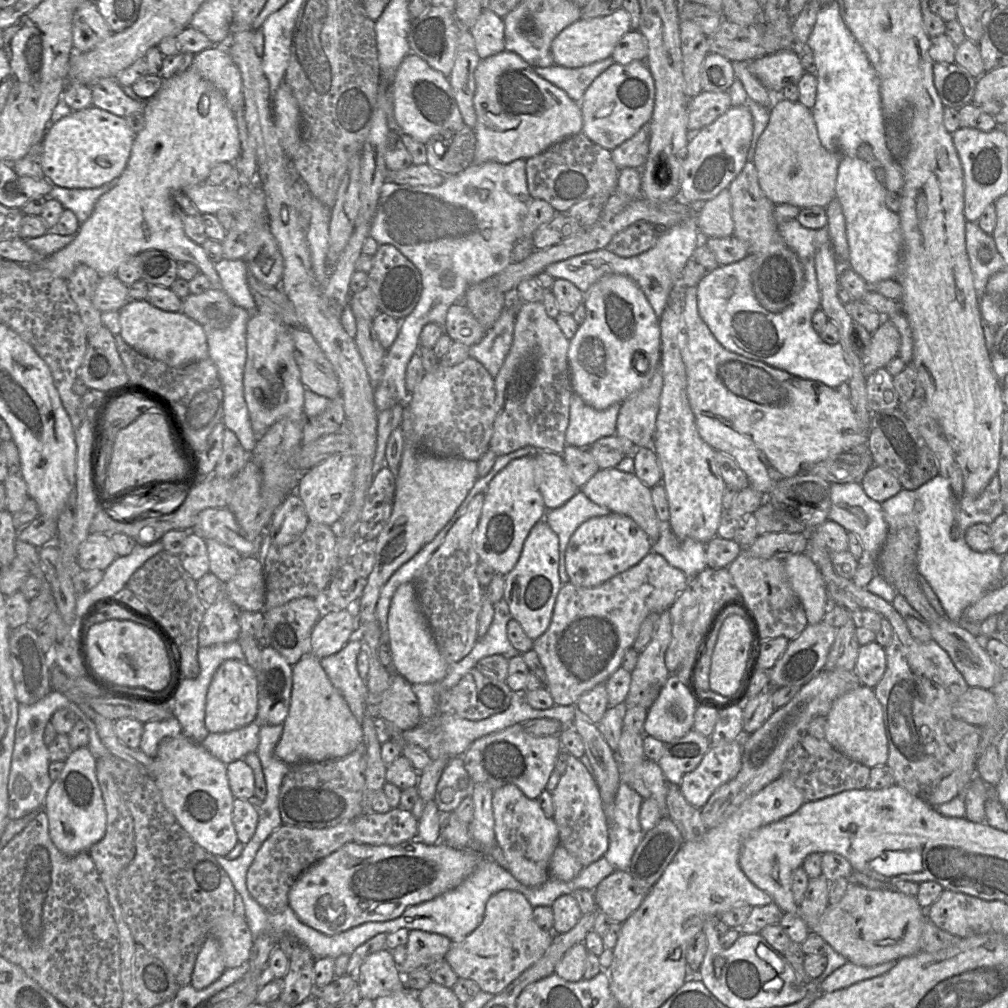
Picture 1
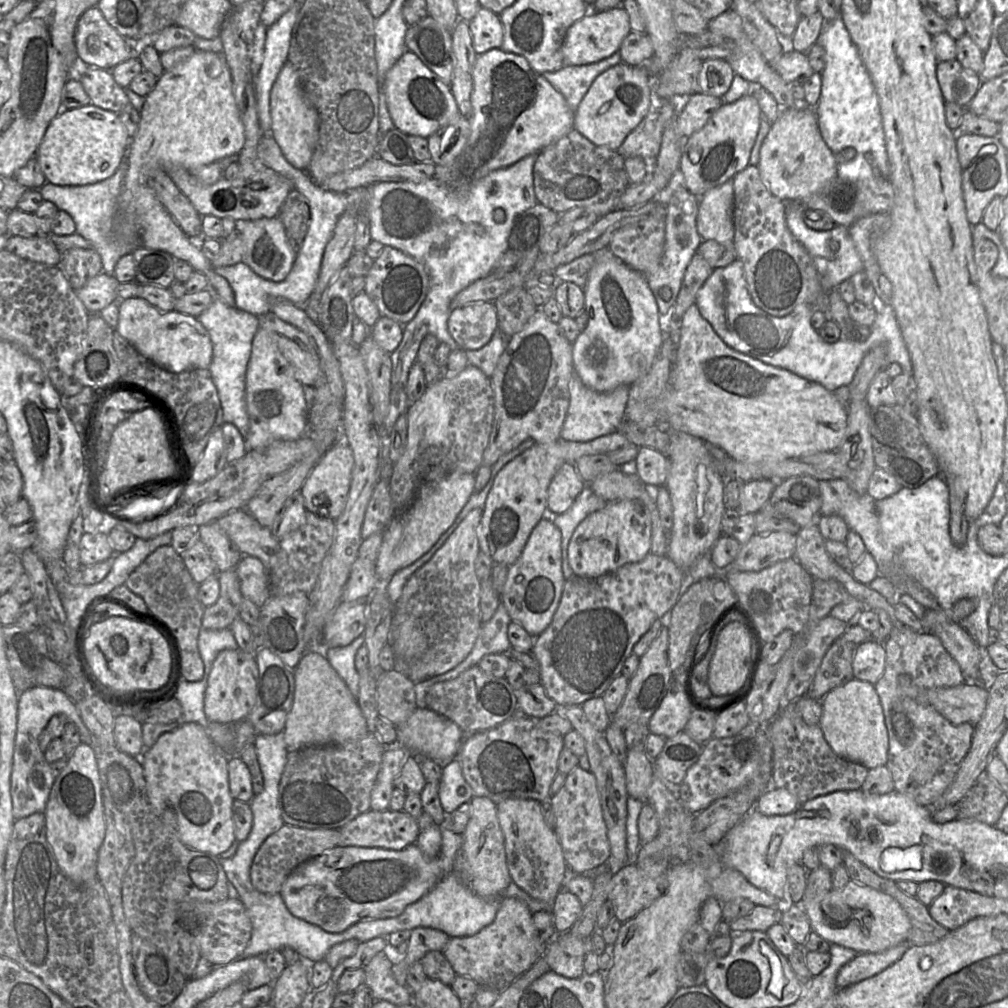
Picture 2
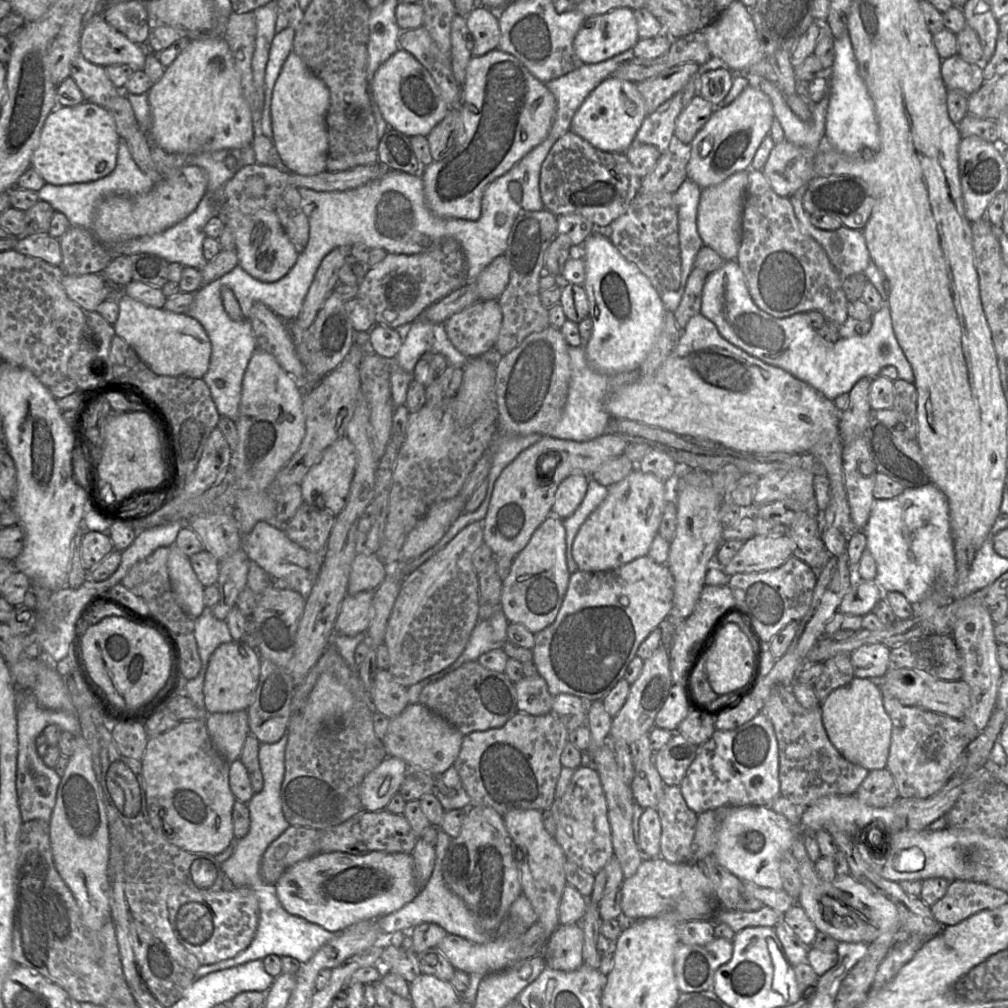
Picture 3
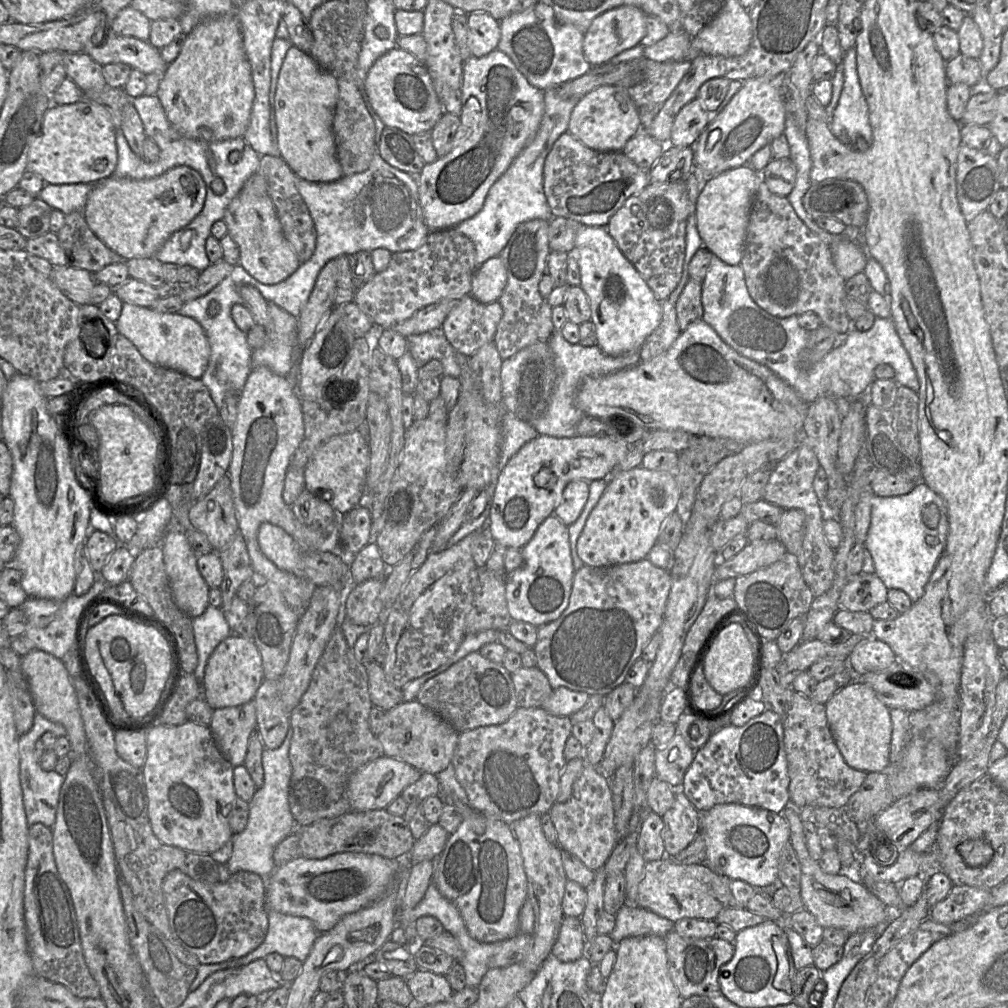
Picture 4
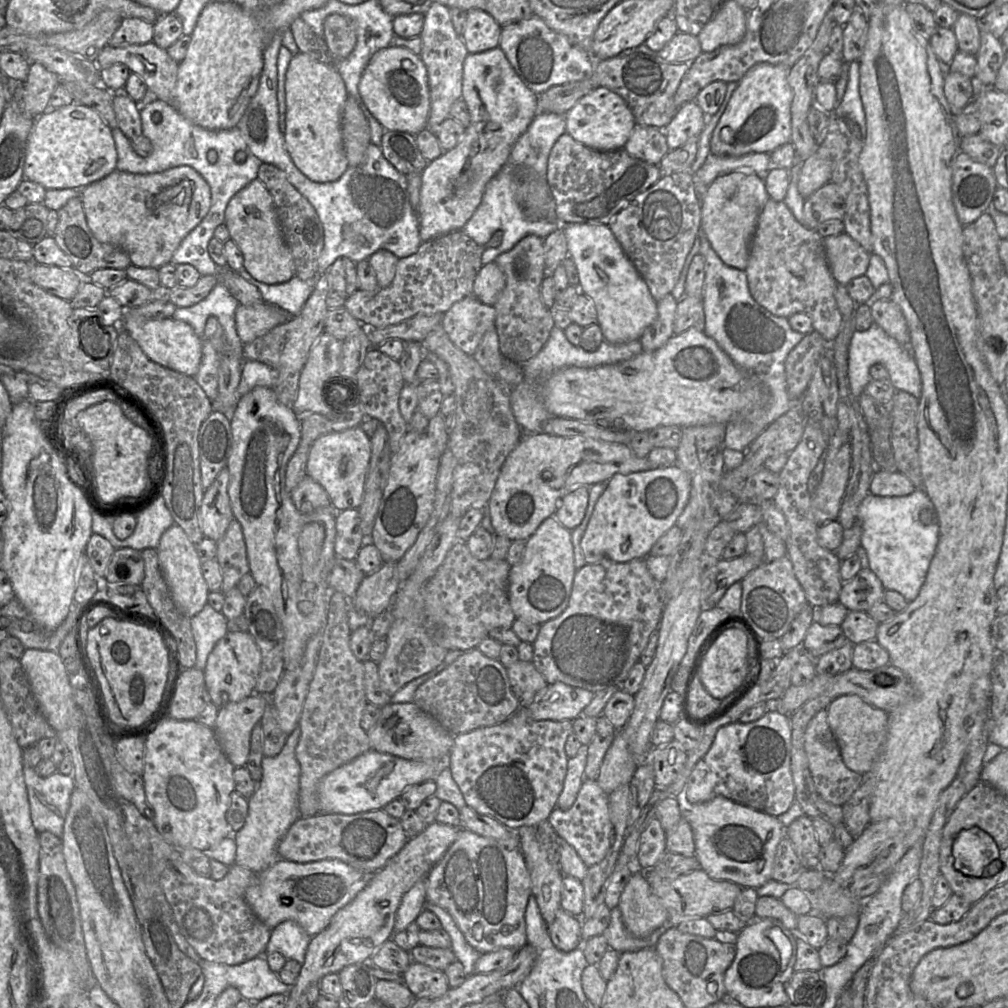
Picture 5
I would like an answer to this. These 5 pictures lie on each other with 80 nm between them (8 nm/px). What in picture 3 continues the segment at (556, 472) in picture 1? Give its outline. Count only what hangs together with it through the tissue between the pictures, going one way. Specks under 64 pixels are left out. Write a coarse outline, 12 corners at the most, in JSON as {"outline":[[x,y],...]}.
{"outline":[[572,474],[558,486],[552,511],[569,509],[583,501],[590,476]]}

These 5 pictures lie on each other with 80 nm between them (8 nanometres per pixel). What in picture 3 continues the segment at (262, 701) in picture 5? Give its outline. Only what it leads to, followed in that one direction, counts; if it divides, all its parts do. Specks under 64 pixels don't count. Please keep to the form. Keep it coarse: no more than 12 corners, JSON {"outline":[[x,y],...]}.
{"outline":[[247,710],[210,713],[205,725],[228,762],[240,759]]}

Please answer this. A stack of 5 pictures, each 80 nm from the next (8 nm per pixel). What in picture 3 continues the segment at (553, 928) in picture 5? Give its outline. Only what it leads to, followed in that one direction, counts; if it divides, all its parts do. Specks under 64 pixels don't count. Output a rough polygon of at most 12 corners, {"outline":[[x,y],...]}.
{"outline":[[581,923],[559,925],[542,956],[571,972],[583,963]]}

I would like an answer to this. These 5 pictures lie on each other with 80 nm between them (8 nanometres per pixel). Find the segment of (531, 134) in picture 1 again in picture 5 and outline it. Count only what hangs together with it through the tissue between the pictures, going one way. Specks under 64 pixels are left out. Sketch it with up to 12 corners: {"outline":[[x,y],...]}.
{"outline":[[501,48],[467,54],[470,124],[421,173],[422,241],[462,230],[535,118]]}

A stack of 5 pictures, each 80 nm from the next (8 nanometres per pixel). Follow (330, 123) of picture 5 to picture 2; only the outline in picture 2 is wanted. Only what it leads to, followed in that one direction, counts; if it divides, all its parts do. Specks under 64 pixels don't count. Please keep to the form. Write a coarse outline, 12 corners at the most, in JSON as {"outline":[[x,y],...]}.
{"outline":[[287,61],[270,90],[271,131],[307,171],[319,114]]}

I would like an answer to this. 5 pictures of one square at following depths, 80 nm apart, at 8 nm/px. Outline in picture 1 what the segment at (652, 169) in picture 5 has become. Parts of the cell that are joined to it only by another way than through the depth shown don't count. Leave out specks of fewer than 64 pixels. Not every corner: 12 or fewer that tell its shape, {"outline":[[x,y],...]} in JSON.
{"outline":[[583,132],[526,159],[557,213],[617,190],[611,151]]}

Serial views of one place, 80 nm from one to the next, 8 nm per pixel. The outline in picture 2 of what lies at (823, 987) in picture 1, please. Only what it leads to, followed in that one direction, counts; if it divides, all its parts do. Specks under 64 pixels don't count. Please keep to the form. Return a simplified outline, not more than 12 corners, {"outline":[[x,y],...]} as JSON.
{"outline":[[911,944],[860,953],[840,968],[838,989],[897,962]]}

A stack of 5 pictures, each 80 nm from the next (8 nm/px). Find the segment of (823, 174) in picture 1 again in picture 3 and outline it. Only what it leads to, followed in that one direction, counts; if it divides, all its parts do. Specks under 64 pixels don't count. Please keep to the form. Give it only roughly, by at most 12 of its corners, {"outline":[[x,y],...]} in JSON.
{"outline":[[786,139],[762,169],[789,198],[815,177],[816,152]]}

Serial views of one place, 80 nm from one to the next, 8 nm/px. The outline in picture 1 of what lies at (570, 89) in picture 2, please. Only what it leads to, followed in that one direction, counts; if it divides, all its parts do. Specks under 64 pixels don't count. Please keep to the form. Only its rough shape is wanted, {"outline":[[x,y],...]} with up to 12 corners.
{"outline":[[612,57],[579,68],[536,67],[540,77],[580,104]]}

